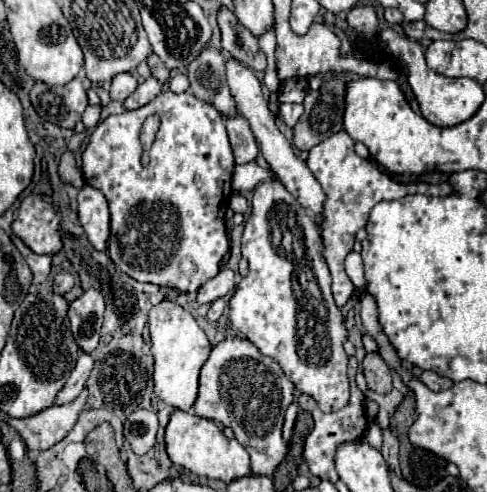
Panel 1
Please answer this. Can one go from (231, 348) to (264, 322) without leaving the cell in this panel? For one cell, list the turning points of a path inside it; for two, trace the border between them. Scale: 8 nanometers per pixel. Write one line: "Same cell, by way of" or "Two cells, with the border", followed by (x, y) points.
Two cells, with the border (241, 336), (256, 345), (262, 355), (277, 361), (286, 377), (294, 383), (295, 387)

